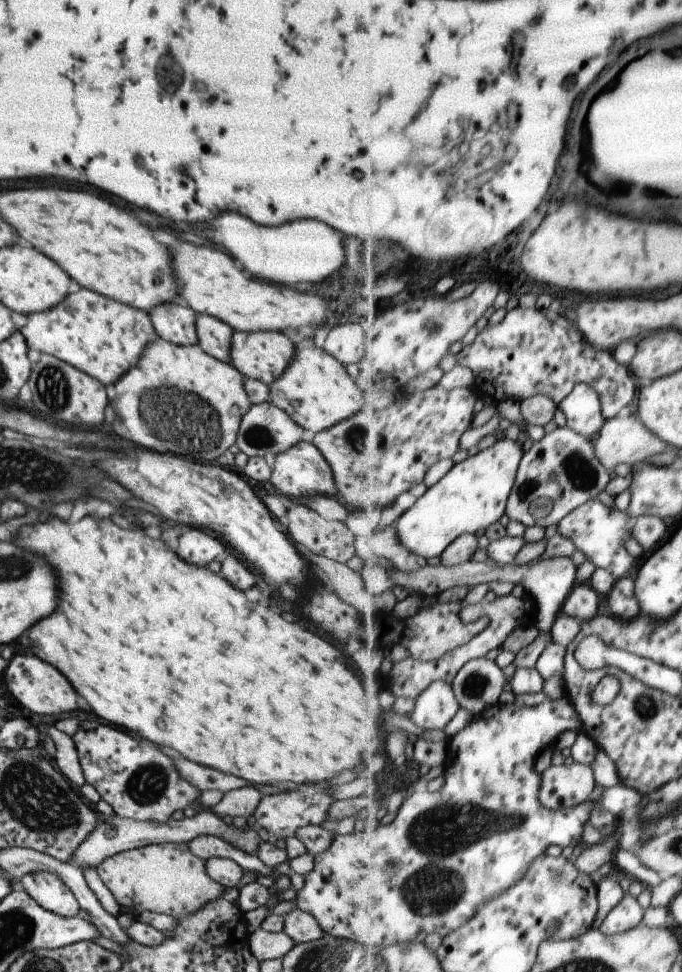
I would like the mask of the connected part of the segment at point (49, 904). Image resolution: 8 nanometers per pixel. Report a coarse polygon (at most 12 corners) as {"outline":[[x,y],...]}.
{"outline":[[31,872],[19,888],[41,908],[77,916],[69,888],[51,872]]}

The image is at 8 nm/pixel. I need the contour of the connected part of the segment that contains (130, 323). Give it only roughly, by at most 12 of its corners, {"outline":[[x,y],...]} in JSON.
{"outline":[[83,288],[18,332],[115,384],[157,340],[148,314]]}

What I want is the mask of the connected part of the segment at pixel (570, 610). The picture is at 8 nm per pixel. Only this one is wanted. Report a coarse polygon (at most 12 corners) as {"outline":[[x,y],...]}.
{"outline":[[577,583],[562,613],[589,622],[601,612],[599,594]]}

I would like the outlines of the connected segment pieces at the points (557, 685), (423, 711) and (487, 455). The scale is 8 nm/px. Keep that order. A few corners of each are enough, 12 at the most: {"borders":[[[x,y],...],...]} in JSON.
{"borders":[[[551,641],[536,669],[548,699],[567,696],[566,647]],[[438,681],[416,699],[412,722],[443,730],[461,708]],[[523,446],[455,463],[395,524],[405,550],[441,557],[507,514]]]}

